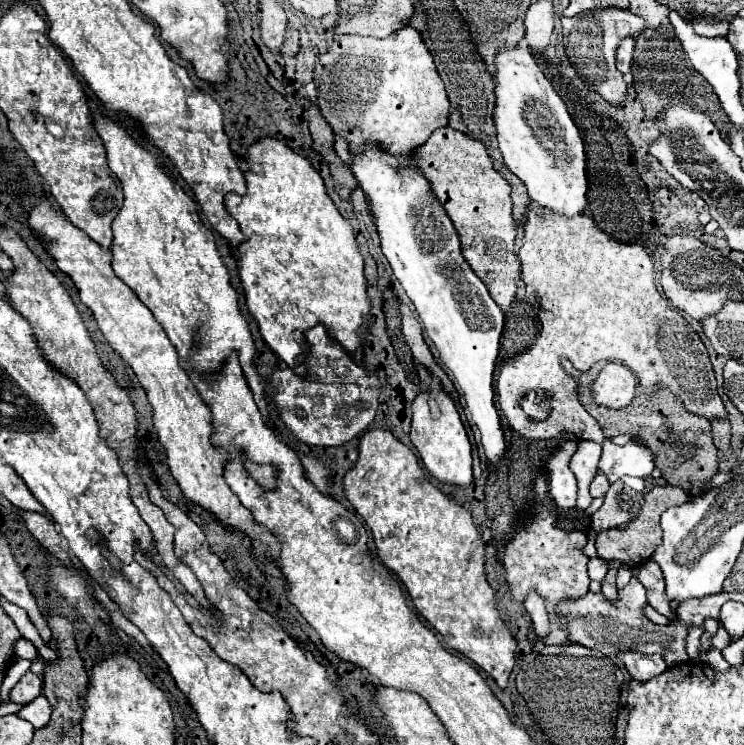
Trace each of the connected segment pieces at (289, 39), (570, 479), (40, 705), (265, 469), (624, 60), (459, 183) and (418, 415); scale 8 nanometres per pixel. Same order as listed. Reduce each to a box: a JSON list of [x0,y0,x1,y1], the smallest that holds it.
[[280,29,300,55],[548,439,578,509],[18,695,50,729],[246,459,276,491],[616,39,634,73],[414,127,520,311],[410,391,472,485]]

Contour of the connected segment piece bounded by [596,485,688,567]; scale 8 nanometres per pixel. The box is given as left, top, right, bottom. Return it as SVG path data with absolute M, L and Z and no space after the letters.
M656 485L650 493L644 495L644 505L640 509L640 515L626 527L626 529L606 529L600 531L596 535L596 549L600 559L604 561L620 561L622 565L636 565L636 563L644 563L652 557L652 553L656 551L656 547L662 541L662 529L660 529L660 515L662 511L666 511L672 505L680 505L686 503L688 495L680 489L680 487L672 487L672 485Z

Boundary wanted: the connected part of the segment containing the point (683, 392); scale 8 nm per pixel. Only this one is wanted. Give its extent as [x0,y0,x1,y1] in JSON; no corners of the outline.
[518,205,726,421]

